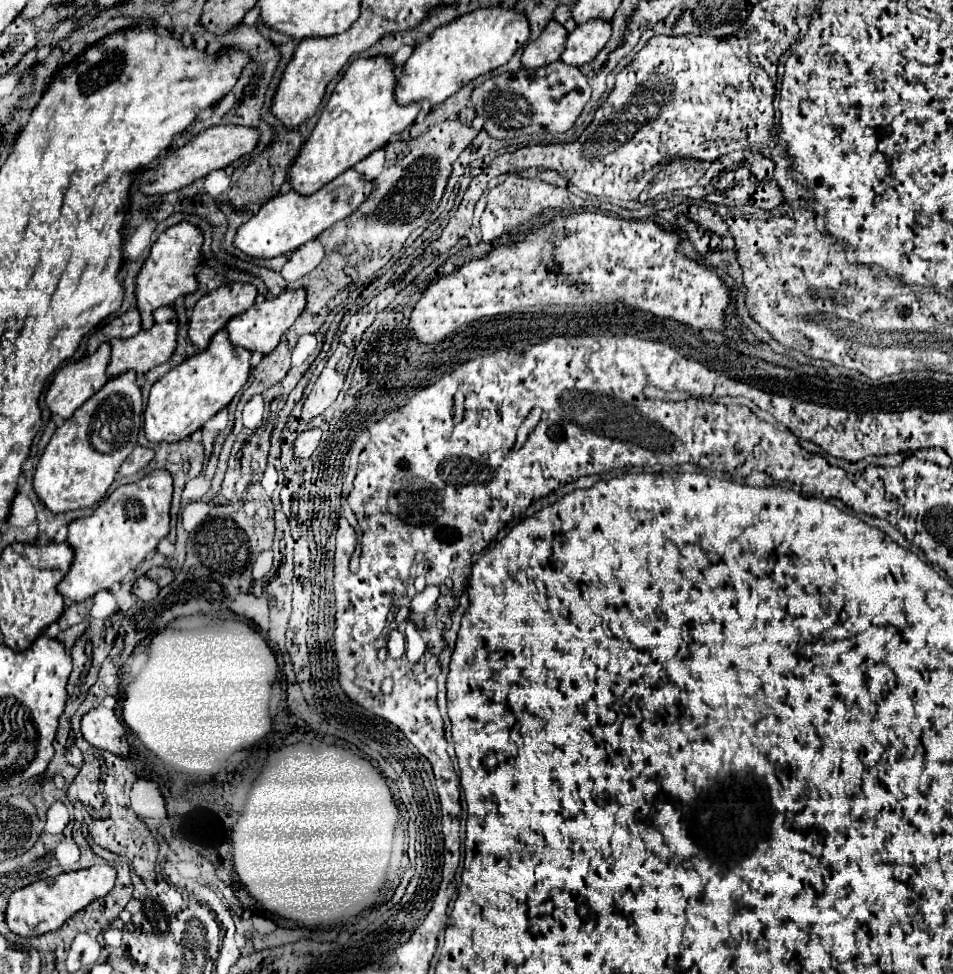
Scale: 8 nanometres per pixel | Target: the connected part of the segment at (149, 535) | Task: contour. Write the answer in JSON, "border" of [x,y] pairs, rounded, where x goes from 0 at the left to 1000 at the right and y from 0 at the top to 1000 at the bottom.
{"border":[[[159,485],[141,497],[122,501],[94,530],[78,534],[71,540],[69,552],[78,565],[78,575],[61,600],[61,608],[76,618],[86,618],[105,606],[114,606],[123,616],[125,627],[137,625],[143,619],[139,603],[156,585],[150,582],[153,572],[178,546],[178,513],[180,489],[176,485]]]}

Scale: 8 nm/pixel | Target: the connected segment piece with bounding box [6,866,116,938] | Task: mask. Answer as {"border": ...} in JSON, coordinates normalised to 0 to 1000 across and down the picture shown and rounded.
{"border":[[[97,889],[90,893],[69,895],[52,903],[36,906],[23,914],[17,914],[8,922],[6,949],[13,959],[21,963],[34,963],[63,953],[73,940],[90,932],[97,924],[111,920],[122,903],[122,893],[118,889]]]}

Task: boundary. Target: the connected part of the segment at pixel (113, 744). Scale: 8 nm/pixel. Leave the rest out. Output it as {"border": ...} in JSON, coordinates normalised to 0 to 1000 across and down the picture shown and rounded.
{"border":[[[101,725],[86,735],[86,754],[94,764],[103,768],[113,768],[122,776],[134,776],[136,766],[132,762],[132,749],[122,737],[120,729]]]}

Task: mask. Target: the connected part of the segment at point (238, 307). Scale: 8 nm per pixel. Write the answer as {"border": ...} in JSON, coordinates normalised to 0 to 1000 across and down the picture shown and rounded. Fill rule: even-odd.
{"border":[[[235,292],[225,300],[212,304],[199,322],[197,329],[197,345],[208,359],[216,359],[220,347],[237,335],[237,331],[258,320],[271,304],[271,298],[262,292]]]}

